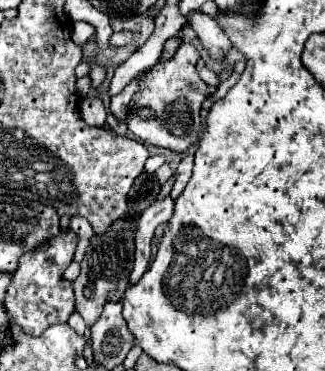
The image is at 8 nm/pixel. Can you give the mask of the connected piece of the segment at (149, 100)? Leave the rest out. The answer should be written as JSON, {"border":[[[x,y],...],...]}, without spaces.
{"border":[[[183,43],[175,57],[165,63],[155,63],[151,71],[141,79],[139,91],[131,99],[131,111],[127,115],[129,131],[141,139],[143,143],[167,147],[175,153],[181,153],[195,145],[203,135],[203,121],[201,121],[201,105],[209,99],[217,87],[207,85],[195,65],[199,61],[199,51],[191,43]]]}

